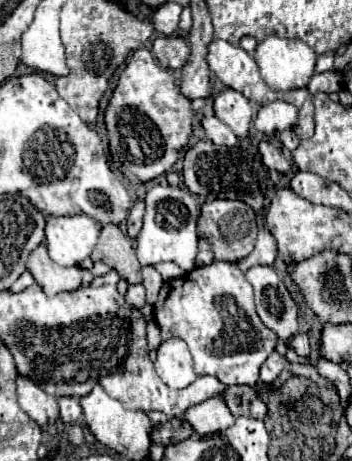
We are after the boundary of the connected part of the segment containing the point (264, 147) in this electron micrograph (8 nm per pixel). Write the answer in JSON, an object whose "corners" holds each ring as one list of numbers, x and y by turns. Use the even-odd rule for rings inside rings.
{"corners":[[265,139,259,141,259,153,261,153,263,163,269,169,275,169,279,173,287,173,291,169,291,161,285,157,285,153,277,145,273,145,273,143,265,141]]}

